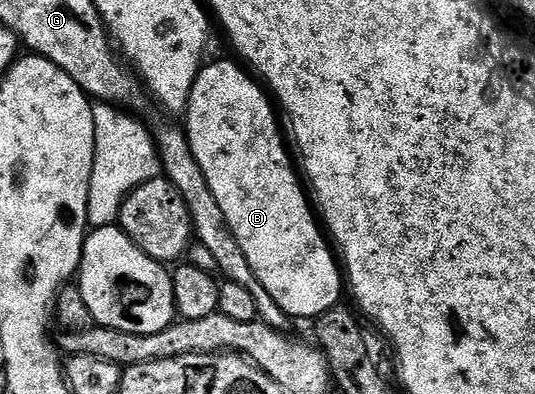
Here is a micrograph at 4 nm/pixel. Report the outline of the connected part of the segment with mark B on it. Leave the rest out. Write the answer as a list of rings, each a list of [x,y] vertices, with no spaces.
[[[233,62],[202,65],[193,81],[193,91],[187,107],[189,147],[199,168],[203,168],[203,176],[207,176],[207,184],[211,184],[211,193],[215,195],[223,216],[227,216],[227,224],[235,240],[239,240],[239,248],[243,248],[243,256],[247,256],[247,264],[251,264],[251,272],[255,272],[259,284],[263,284],[263,288],[271,292],[271,300],[275,300],[275,304],[279,304],[279,308],[283,308],[290,319],[316,320],[320,314],[342,301],[343,274],[335,254],[333,259],[333,254],[329,251],[330,243],[315,217],[314,207],[311,202],[309,207],[309,202],[305,199],[306,187],[299,174],[297,179],[297,174],[289,163],[289,154],[285,151],[285,142],[281,139],[281,130],[273,115],[274,103],[270,95],[262,90]]]

